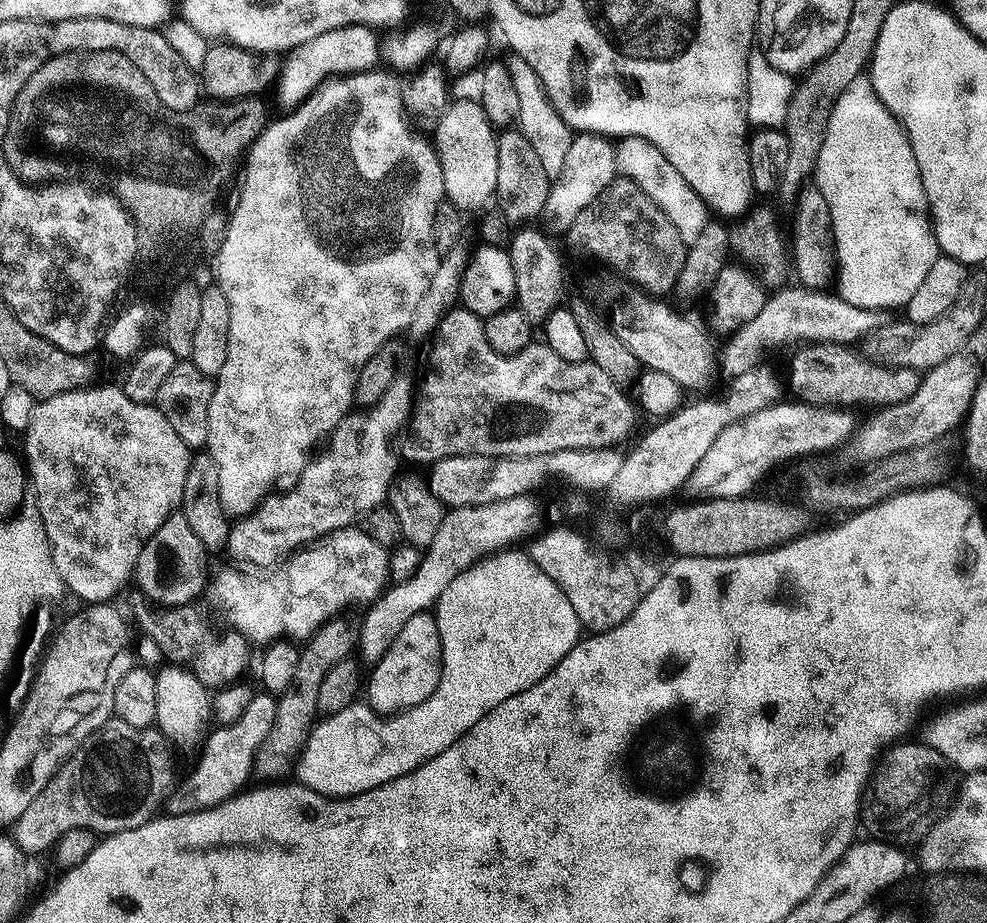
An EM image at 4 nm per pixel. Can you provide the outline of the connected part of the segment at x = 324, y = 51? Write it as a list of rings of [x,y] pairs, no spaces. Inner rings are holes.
[[[366,25],[342,26],[341,29],[329,30],[324,34],[319,34],[319,36],[317,36],[316,38],[311,38],[310,41],[302,42],[301,45],[298,45],[296,48],[293,48],[291,51],[289,51],[287,55],[283,57],[279,75],[274,81],[274,89],[276,88],[276,100],[278,103],[281,104],[282,107],[284,107],[281,109],[291,110],[293,108],[297,108],[297,106],[300,105],[300,103],[302,103],[302,101],[304,101],[307,96],[312,95],[313,90],[315,90],[319,84],[324,83],[325,80],[331,80],[333,76],[349,76],[350,74],[354,74],[355,72],[366,72],[375,69],[377,67],[378,61],[381,59],[382,56],[382,48],[381,45],[378,43],[378,36],[376,40],[375,34],[376,32],[373,31],[371,27],[368,27]]]

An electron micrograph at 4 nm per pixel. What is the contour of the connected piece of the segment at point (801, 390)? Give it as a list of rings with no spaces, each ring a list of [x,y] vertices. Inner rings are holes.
[[[843,343],[804,346],[792,356],[792,388],[801,401],[814,405],[855,406],[867,400],[901,403],[918,390],[922,376],[917,369],[899,366],[860,364],[852,368],[852,348]],[[884,367],[884,368],[879,368]]]

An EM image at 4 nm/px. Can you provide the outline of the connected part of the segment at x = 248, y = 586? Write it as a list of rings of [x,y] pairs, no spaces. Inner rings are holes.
[[[359,526],[339,528],[330,534],[321,536],[319,540],[312,541],[303,550],[289,555],[286,562],[273,567],[269,576],[261,580],[251,580],[243,576],[235,567],[220,572],[216,577],[211,577],[210,592],[212,588],[212,604],[218,611],[224,612],[224,620],[229,624],[231,631],[237,637],[245,636],[259,646],[267,646],[273,640],[285,639],[289,642],[304,642],[314,635],[327,620],[339,617],[343,608],[351,604],[367,606],[384,591],[389,583],[388,558],[389,549],[376,544]]]

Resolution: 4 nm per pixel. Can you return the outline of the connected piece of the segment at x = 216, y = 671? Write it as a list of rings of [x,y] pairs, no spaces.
[[[136,594],[136,597],[134,597],[132,600],[132,616],[131,616],[131,619],[134,621],[134,624],[135,624],[134,619],[136,619],[137,626],[140,627],[142,631],[144,631],[144,633],[142,633],[143,639],[149,640],[150,642],[154,642],[154,646],[158,646],[158,650],[160,651],[161,657],[163,657],[163,659],[167,661],[169,665],[186,666],[188,671],[195,674],[197,679],[199,679],[202,683],[204,683],[204,685],[206,685],[209,689],[212,689],[212,690],[219,689],[221,686],[227,686],[233,682],[239,681],[241,677],[243,677],[243,676],[240,676],[244,672],[243,658],[240,656],[232,656],[236,652],[236,643],[238,643],[237,637],[232,634],[227,634],[228,636],[223,636],[222,633],[215,632],[214,629],[207,628],[206,625],[200,624],[203,622],[204,616],[202,613],[199,612],[198,609],[196,609],[196,606],[193,606],[192,604],[183,604],[180,608],[166,608],[159,604],[152,603],[151,600],[145,598],[143,595]]]

